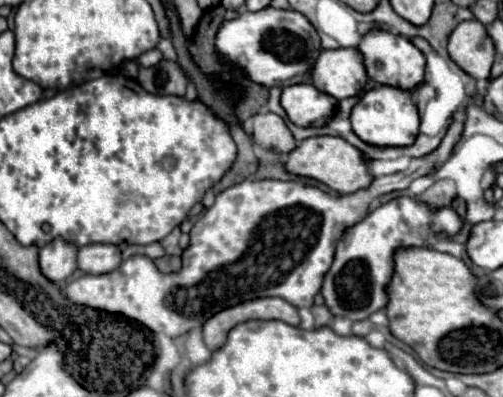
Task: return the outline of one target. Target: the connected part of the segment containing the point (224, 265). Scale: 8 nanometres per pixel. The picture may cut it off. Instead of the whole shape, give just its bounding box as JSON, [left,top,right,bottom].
[61,105,465,337]

